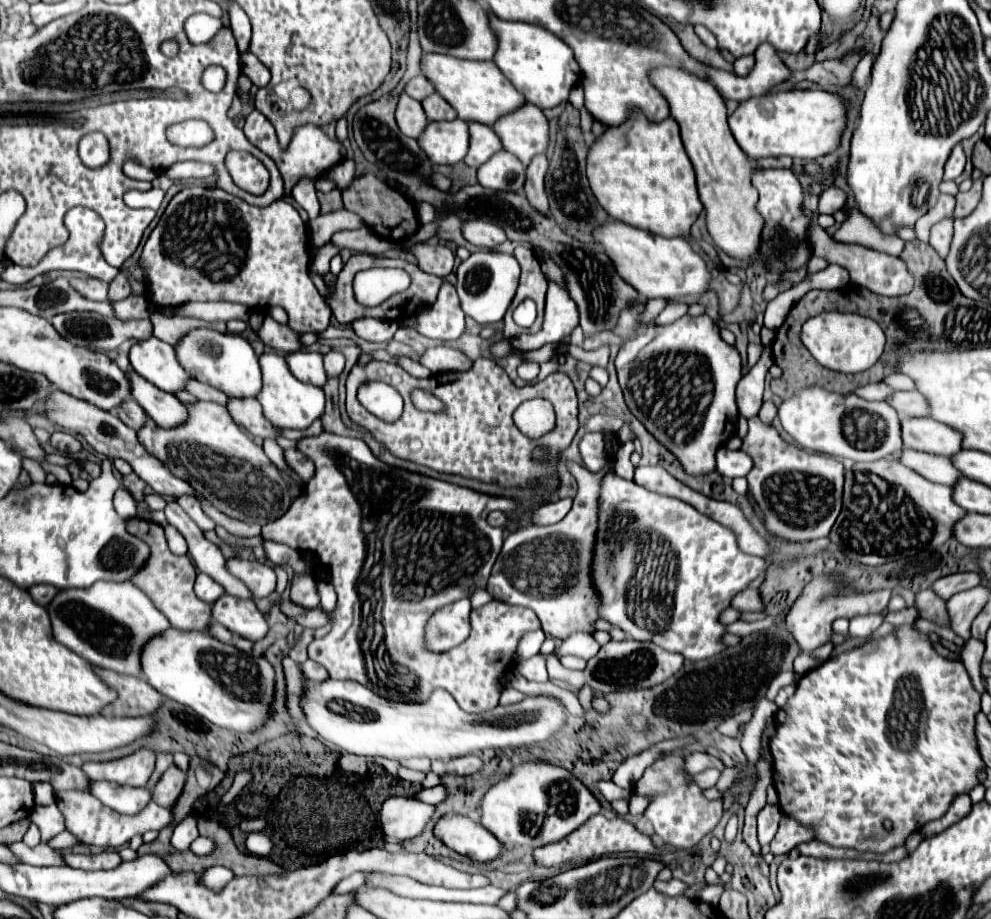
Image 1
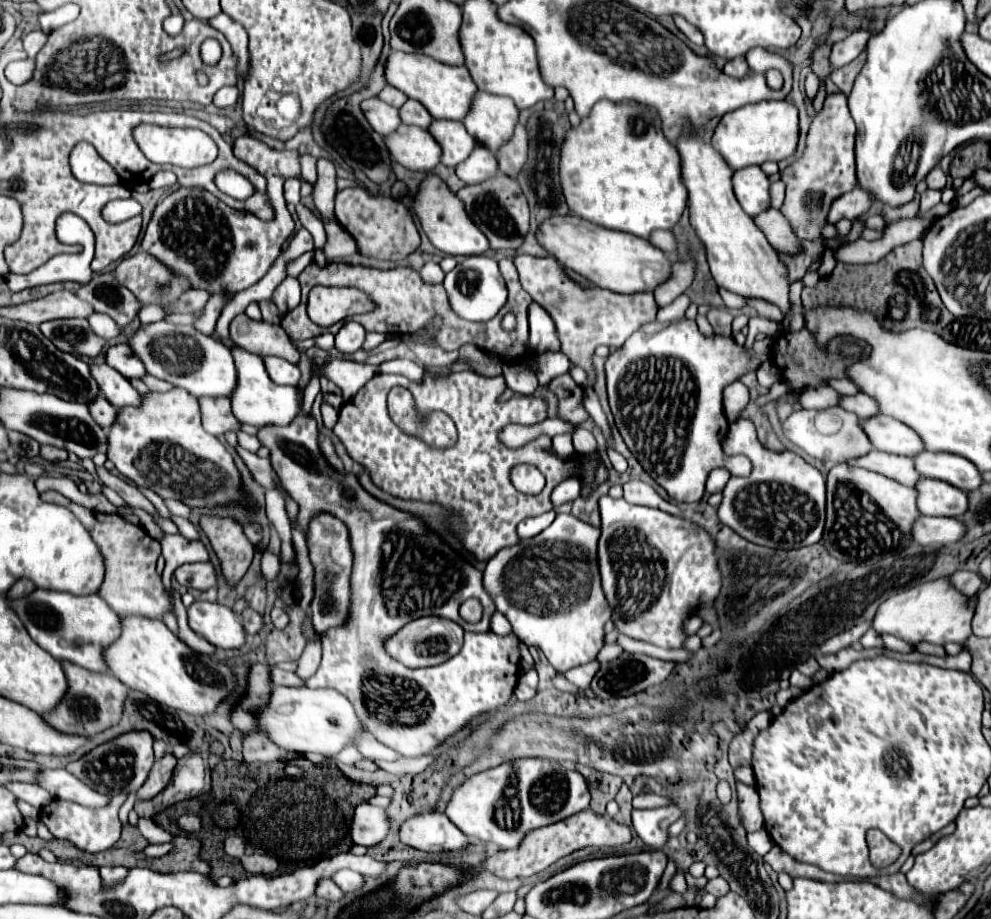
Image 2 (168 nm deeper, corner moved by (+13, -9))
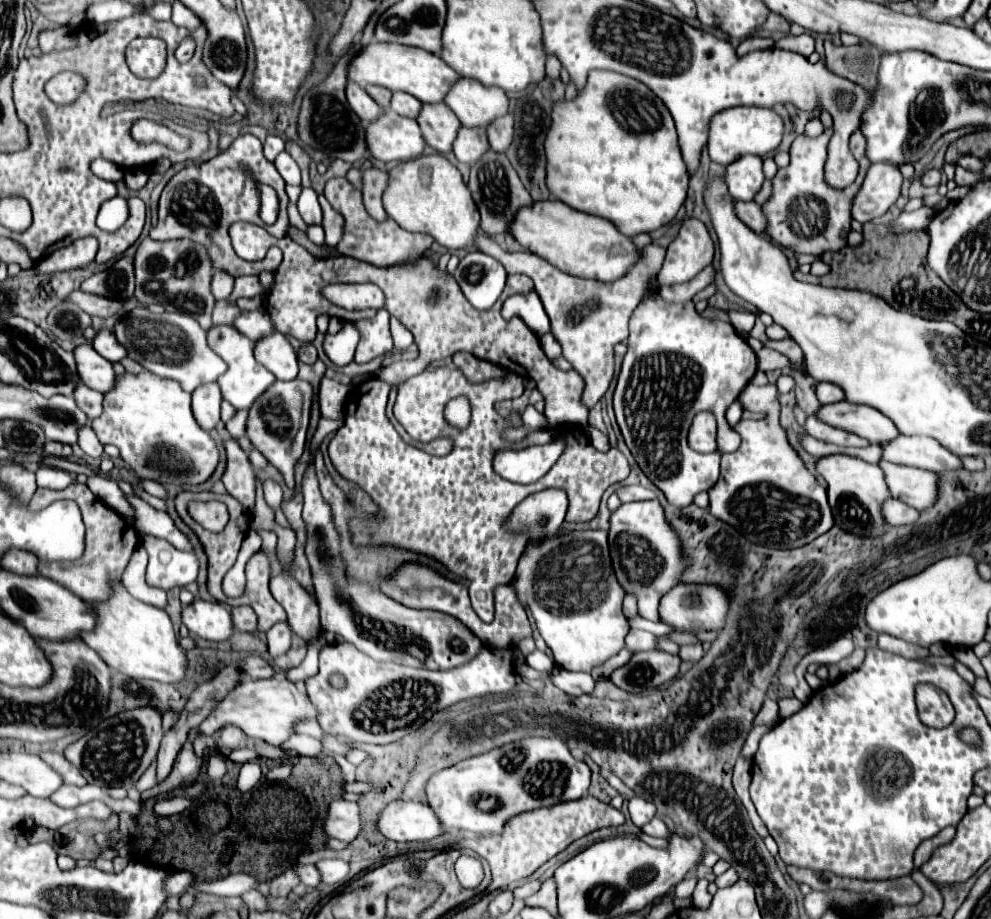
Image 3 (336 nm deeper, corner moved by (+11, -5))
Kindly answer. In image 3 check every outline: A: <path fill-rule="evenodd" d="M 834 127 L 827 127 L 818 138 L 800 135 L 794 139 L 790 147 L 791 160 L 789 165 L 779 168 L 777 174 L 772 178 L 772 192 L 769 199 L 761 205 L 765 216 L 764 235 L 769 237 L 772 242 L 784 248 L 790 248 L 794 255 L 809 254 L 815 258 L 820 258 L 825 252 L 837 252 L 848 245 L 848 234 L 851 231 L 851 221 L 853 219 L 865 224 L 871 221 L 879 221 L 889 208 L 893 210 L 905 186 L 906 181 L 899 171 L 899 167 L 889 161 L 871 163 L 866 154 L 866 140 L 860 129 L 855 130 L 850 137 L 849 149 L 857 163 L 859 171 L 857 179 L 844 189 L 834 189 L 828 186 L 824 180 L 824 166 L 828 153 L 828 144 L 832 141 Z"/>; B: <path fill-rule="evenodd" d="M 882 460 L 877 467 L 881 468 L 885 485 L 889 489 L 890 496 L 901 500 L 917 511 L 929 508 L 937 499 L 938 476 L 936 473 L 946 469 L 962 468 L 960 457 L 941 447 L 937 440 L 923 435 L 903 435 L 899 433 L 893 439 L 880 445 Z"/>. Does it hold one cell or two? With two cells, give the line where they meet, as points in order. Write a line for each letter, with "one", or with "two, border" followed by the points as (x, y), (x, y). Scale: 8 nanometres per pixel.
A: two, border (872, 163), (866, 171), (865, 177), (853, 200), (851, 215), (854, 218)
B: two, border (882, 459), (892, 463), (921, 467), (935, 473)

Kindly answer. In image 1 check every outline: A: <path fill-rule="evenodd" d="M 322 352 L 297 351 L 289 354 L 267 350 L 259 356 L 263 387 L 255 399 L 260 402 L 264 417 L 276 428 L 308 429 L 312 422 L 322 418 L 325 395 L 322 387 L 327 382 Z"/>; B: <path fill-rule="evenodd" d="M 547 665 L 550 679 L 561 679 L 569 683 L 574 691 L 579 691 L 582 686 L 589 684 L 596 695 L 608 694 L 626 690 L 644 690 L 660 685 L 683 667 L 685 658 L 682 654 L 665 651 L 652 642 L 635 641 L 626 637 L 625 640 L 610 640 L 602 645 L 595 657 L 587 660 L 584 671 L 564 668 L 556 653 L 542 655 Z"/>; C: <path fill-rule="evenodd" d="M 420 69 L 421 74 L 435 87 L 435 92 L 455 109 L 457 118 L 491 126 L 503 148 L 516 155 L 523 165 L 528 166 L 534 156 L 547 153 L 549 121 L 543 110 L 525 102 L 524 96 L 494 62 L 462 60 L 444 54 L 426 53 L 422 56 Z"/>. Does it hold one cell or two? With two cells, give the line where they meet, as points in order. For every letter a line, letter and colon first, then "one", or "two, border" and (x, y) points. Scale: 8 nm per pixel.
A: two, border (284, 355), (283, 359), (287, 368), (297, 378), (321, 388)
B: one
C: two, border (525, 103), (499, 117), (490, 125)

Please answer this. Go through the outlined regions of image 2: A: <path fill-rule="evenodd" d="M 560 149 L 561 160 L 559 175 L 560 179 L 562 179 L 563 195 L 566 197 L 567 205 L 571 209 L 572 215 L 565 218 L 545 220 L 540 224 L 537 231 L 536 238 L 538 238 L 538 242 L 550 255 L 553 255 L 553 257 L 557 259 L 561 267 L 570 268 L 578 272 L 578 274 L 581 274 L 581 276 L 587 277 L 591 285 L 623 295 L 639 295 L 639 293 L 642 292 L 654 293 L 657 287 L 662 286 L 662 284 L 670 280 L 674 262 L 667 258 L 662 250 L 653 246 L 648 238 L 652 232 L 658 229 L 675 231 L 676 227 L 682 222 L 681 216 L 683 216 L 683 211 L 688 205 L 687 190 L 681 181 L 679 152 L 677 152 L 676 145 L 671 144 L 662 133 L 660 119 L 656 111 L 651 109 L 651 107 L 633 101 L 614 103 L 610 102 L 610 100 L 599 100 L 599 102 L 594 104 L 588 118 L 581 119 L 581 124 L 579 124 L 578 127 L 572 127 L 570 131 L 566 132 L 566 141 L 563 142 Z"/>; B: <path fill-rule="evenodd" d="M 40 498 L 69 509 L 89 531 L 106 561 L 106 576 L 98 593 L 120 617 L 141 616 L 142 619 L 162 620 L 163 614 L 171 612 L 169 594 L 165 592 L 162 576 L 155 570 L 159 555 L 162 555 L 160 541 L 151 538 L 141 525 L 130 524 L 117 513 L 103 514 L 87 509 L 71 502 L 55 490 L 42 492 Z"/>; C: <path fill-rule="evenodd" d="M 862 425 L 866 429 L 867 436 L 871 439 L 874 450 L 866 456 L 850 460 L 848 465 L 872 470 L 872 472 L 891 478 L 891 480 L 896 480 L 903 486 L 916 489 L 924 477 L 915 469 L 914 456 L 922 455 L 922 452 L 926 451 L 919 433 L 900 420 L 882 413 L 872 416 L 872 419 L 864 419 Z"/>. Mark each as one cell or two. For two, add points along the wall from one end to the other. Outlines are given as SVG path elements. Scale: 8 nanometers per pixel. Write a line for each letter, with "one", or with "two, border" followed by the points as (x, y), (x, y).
A: two, border (572, 215), (578, 215), (609, 229), (627, 231), (647, 239)
B: one
C: two, border (874, 449), (894, 453), (913, 457)

